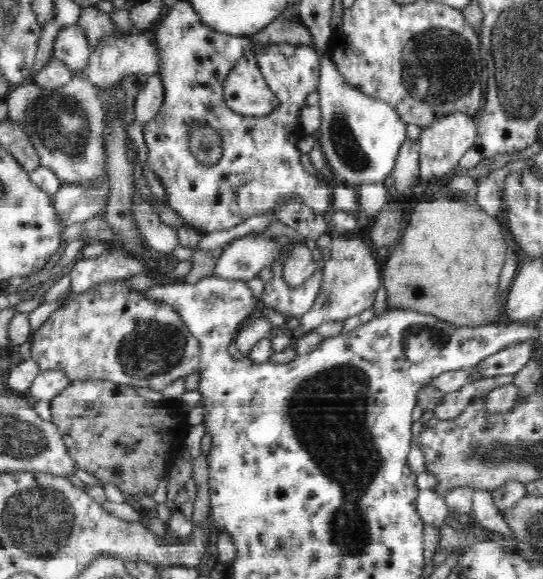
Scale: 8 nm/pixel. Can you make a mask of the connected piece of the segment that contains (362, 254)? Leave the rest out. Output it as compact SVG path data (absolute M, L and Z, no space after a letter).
M354 234L337 236L331 240L330 259L320 262L323 281L312 308L302 316L299 334L315 331L324 322L344 321L372 307L378 289L384 286L380 262L368 240Z

